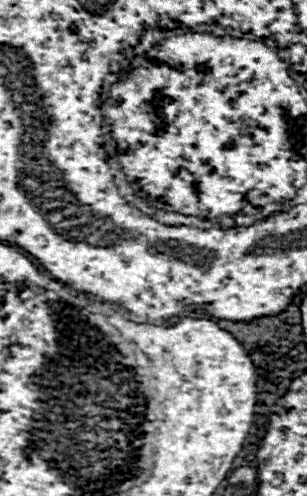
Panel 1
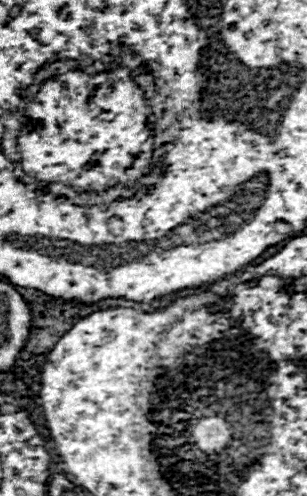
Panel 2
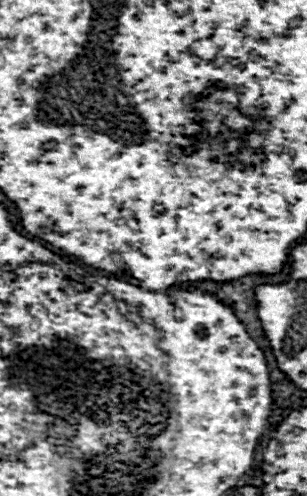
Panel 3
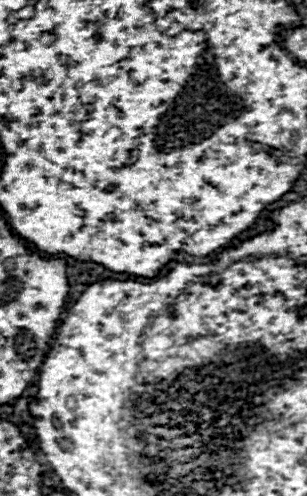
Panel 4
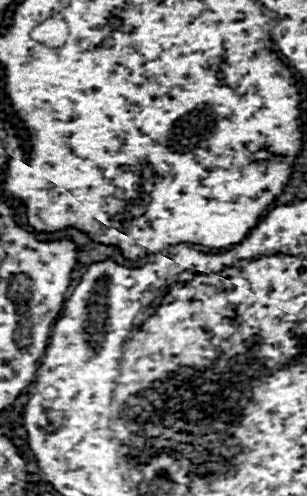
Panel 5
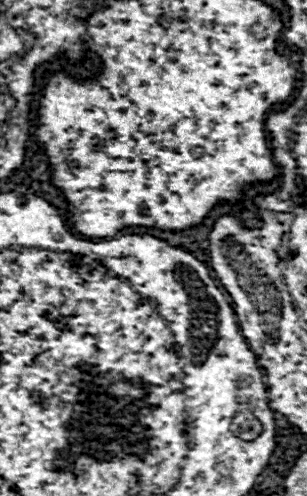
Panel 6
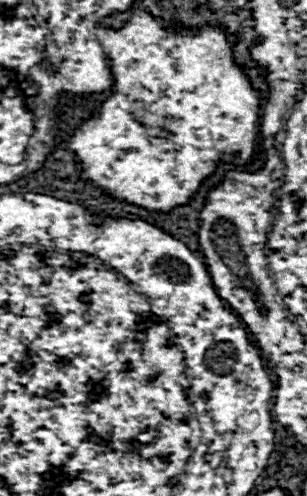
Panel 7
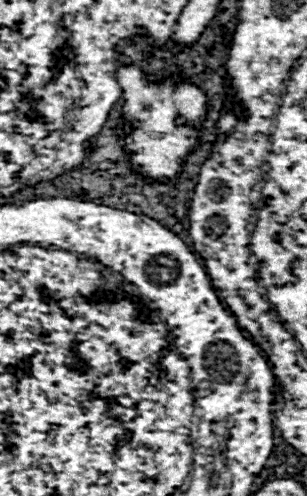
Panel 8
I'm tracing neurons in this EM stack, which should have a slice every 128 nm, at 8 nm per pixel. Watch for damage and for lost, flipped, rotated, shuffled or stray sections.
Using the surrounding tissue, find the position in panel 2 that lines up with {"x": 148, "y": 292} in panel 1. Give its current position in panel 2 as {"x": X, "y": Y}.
{"x": 158, "y": 292}

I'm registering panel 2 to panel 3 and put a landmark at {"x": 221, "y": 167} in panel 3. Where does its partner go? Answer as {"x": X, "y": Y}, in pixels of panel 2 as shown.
{"x": 85, "y": 167}

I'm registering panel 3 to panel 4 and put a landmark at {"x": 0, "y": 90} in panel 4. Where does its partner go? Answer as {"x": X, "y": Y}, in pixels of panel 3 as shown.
{"x": 306, "y": 90}

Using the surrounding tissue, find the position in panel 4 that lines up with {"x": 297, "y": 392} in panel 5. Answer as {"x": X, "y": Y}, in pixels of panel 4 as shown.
{"x": 305, "y": 396}

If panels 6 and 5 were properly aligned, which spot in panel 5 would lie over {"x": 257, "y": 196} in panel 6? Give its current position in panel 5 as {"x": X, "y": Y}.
{"x": 41, "y": 192}

